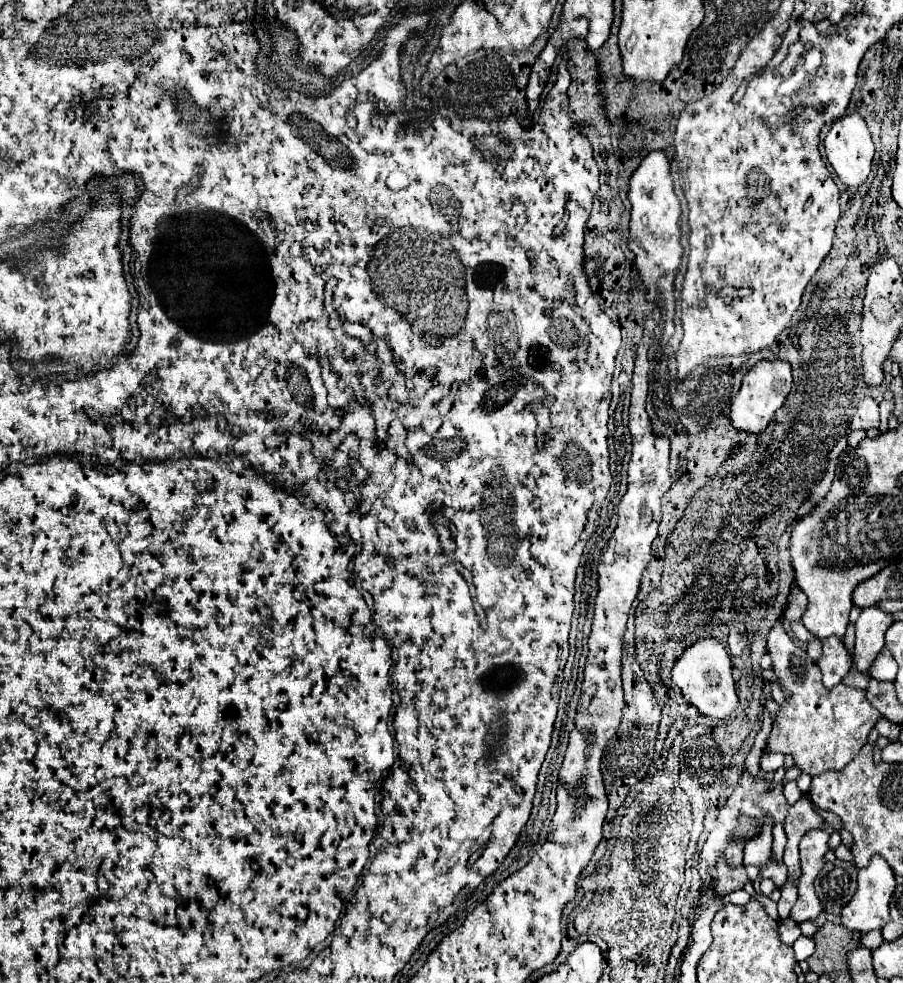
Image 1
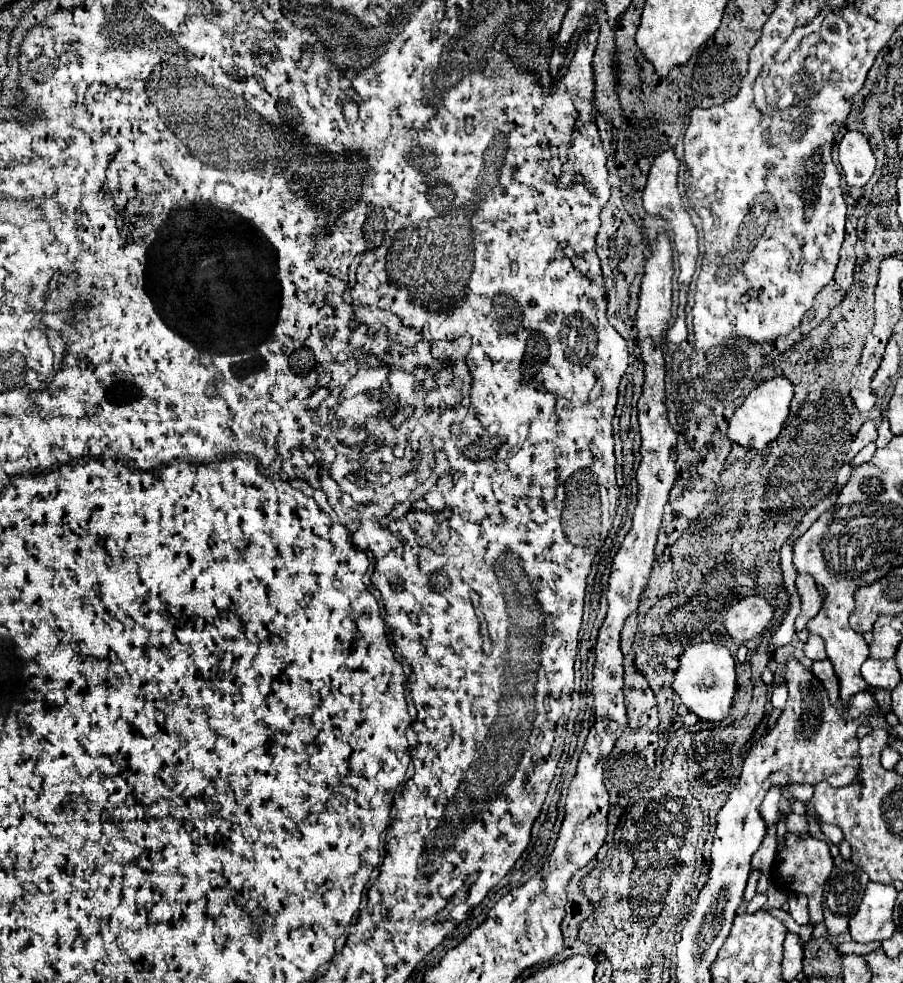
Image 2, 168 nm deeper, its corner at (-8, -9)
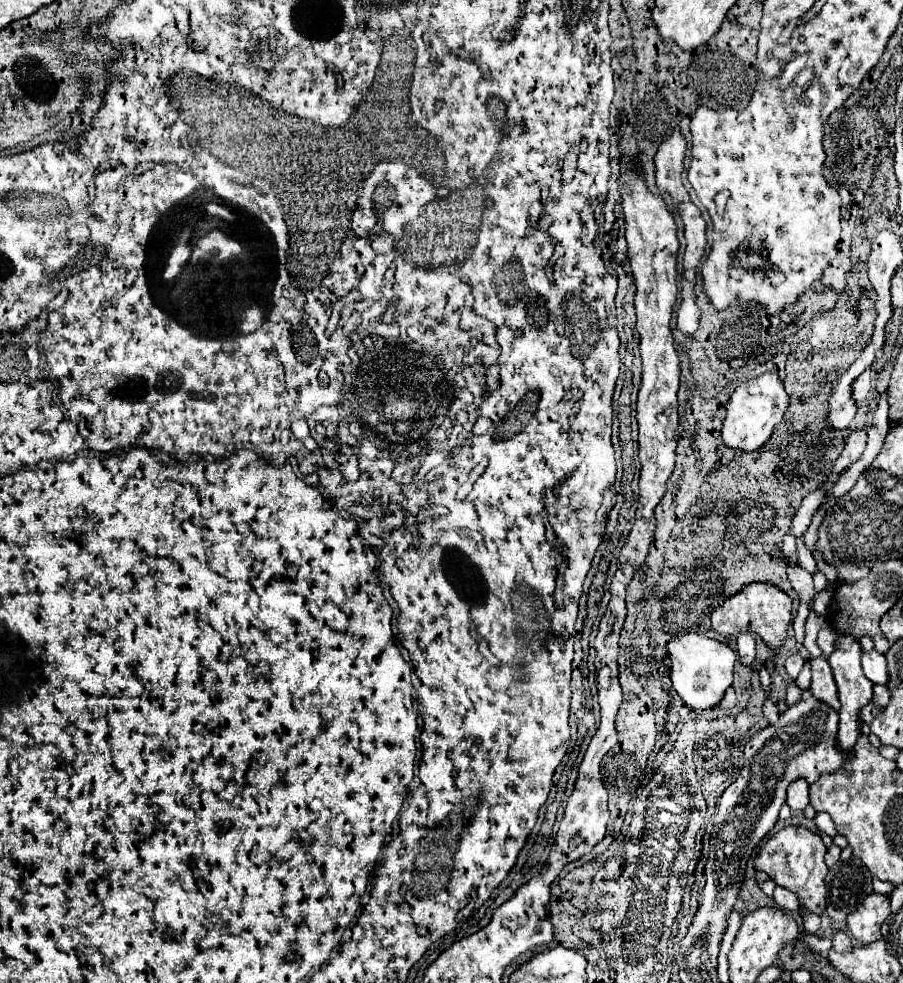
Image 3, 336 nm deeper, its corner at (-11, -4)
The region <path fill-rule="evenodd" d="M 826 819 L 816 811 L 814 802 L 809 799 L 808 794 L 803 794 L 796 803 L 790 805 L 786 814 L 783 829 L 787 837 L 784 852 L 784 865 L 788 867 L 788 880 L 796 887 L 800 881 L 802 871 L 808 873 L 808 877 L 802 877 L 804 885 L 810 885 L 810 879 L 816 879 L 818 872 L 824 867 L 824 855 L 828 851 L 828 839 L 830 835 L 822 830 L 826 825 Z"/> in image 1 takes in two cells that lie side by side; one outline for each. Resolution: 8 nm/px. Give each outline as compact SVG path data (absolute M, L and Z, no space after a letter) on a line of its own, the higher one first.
M803 794L796 803L790 805L786 814L783 829L787 837L784 852L784 865L788 867L788 880L796 887L802 875L799 843L802 836L810 829L822 828L826 825L826 819L816 811L814 802L809 799L808 794Z
M822 828L810 829L802 836L799 843L799 857L802 871L808 873L808 877L802 877L804 885L810 885L810 879L816 879L818 872L824 867L824 855L829 849L828 839L830 835Z

